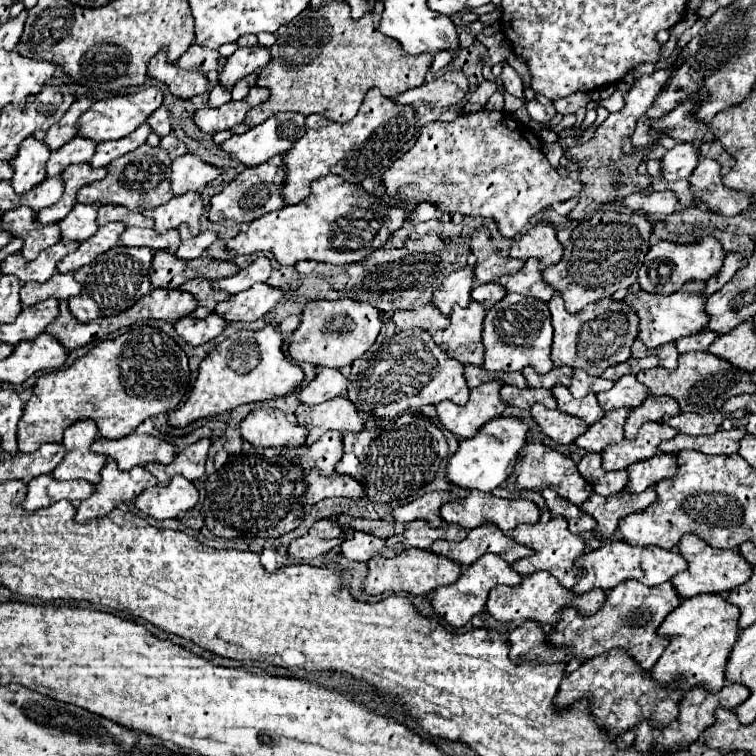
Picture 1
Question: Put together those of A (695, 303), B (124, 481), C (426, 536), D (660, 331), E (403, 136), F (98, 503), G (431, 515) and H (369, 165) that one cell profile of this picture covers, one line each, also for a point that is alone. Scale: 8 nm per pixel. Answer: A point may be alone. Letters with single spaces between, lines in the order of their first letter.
A D
B F
C
E H
G

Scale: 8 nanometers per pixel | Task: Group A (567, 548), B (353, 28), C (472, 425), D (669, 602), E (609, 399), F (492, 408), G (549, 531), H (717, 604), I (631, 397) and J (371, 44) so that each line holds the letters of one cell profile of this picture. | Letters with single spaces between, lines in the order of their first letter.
A G
B J
C F
D
E I
H

